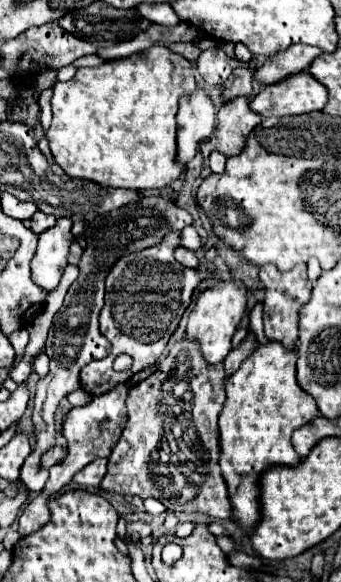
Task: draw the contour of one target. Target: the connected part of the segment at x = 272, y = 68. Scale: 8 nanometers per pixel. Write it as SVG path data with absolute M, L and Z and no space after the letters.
M291 45L287 51L267 57L265 63L255 71L253 79L261 85L275 85L295 73L309 69L311 61L321 53L321 49L315 49L311 45Z

